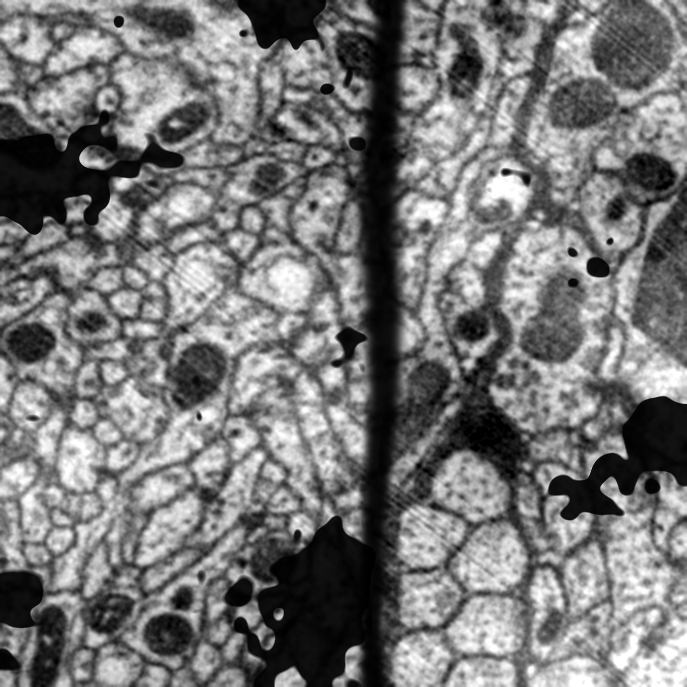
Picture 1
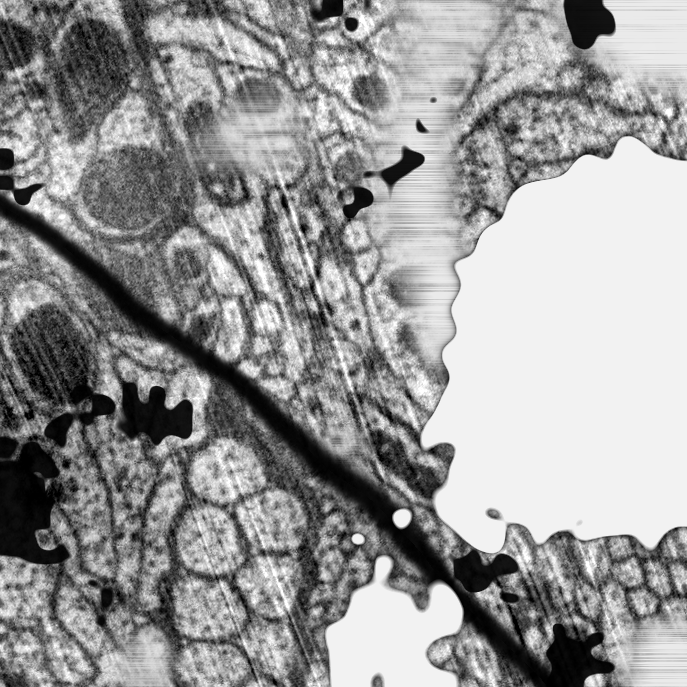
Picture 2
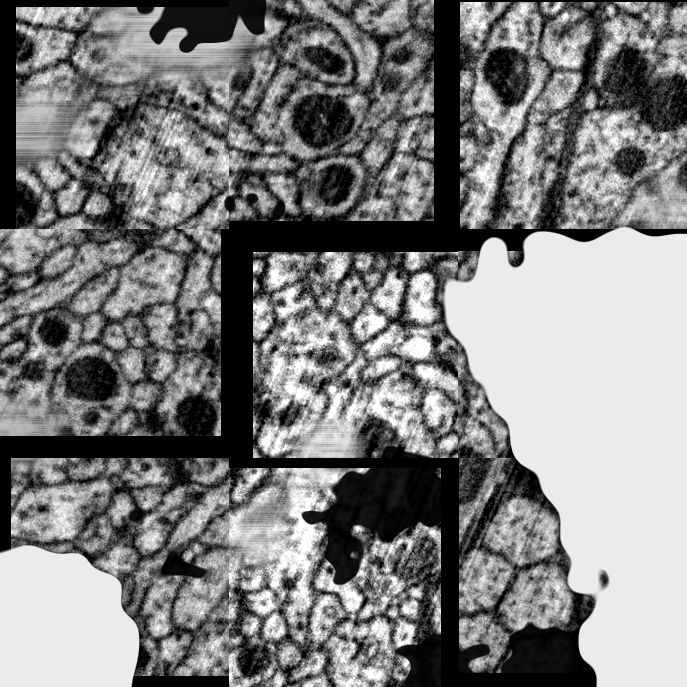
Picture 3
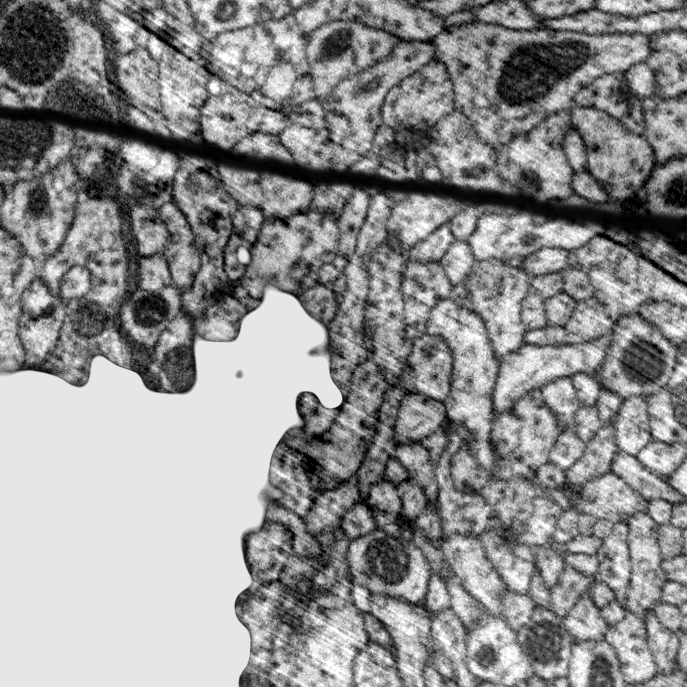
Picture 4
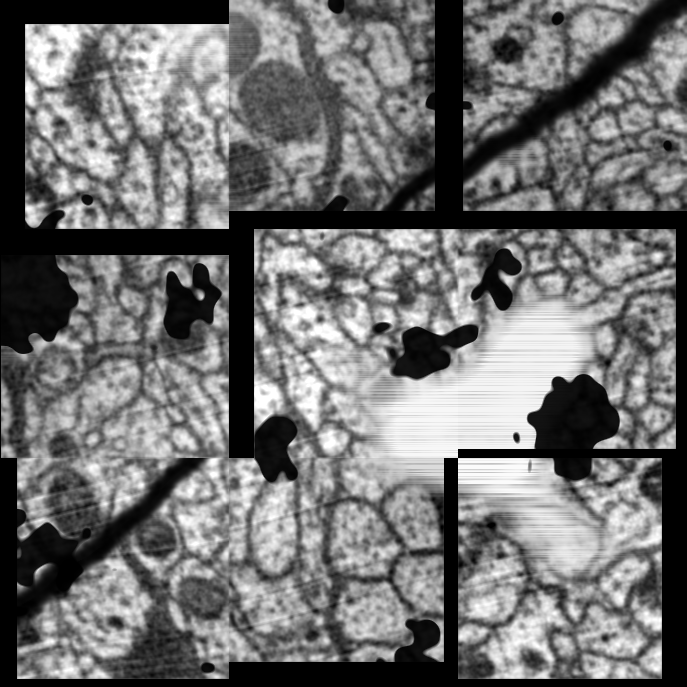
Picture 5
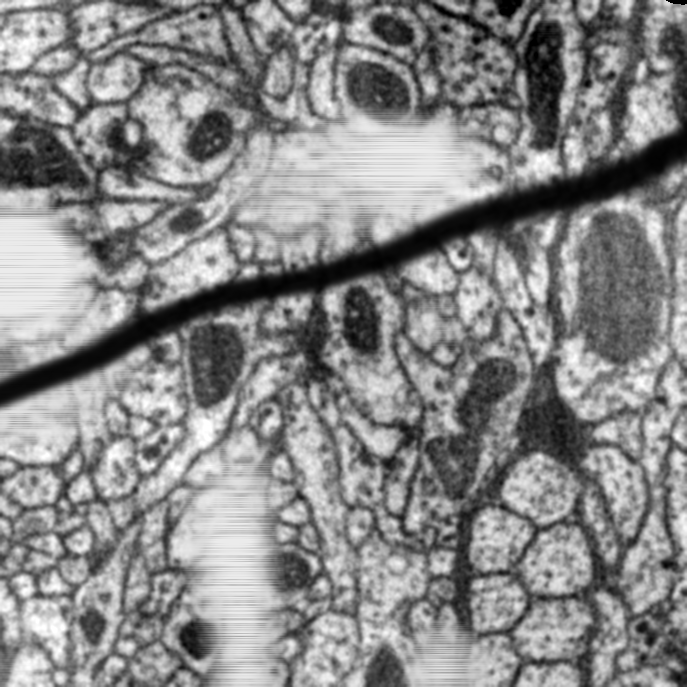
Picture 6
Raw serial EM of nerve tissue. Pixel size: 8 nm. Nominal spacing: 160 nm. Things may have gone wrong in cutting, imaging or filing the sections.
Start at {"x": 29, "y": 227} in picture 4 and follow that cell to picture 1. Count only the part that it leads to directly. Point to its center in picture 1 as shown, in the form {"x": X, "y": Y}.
{"x": 612, "y": 217}

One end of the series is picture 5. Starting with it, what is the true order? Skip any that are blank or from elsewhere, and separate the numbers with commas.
5, 4, 1, 6, 3, 2

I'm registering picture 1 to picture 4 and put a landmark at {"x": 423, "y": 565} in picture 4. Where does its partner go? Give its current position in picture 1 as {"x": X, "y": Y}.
{"x": 247, "y": 554}

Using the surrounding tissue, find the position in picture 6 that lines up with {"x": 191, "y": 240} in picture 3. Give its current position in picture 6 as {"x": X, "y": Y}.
{"x": 232, "y": 226}

